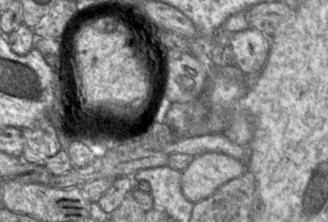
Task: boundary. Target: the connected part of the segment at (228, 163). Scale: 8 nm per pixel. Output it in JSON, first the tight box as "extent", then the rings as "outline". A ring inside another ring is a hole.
{"extent":[181,152,246,204],"outline":[[[208,152],[198,156],[182,171],[181,189],[184,197],[195,204],[213,195],[225,183],[240,177],[246,171],[244,164],[228,155]]]}

